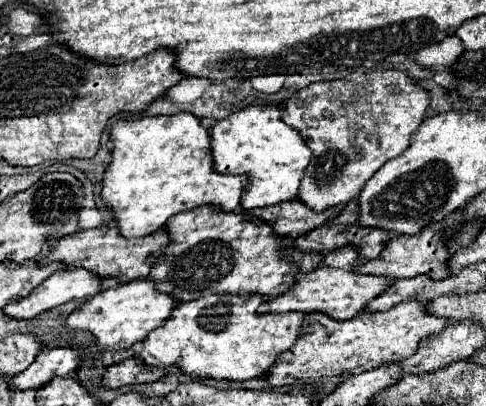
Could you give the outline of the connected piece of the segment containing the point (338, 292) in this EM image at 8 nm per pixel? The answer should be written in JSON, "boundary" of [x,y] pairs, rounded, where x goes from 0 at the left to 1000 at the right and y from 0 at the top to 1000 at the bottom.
{"boundary":[[[700,611],[691,621],[675,621],[667,626],[667,635],[658,640],[658,650],[675,650],[675,655],[658,655],[634,675],[626,675],[617,690],[605,695],[605,704],[564,734],[547,734],[535,759],[531,773],[588,773],[588,768],[621,768],[621,773],[642,773],[642,768],[663,768],[687,788],[720,788],[724,778],[741,773],[749,764],[749,754],[774,734],[786,714],[794,714],[794,704],[811,690],[790,690],[786,680],[753,680],[753,675],[737,675],[716,655],[733,650],[733,621],[724,621],[724,611]]]}

